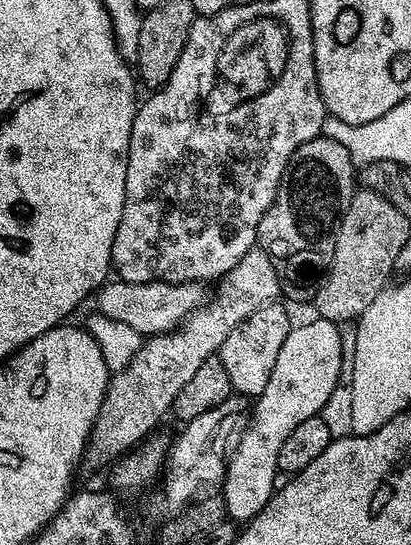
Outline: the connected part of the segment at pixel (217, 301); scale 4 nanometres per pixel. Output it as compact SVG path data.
M253 245L232 269L221 275L215 287L216 292L213 295L211 292L204 302L194 308L175 329L161 335L147 336L131 361L124 366L124 370L115 372L109 378L108 392L104 395L100 412L94 421L92 432L88 435L88 443L84 446L82 467L86 470L96 471L104 466L107 468L121 455L131 451L137 443L146 439L153 432L151 430L163 421L164 414L167 416L171 412L174 397L178 395L182 385L191 381L194 378L194 372L219 352L222 341L230 337L230 333L238 324L246 321L250 313L254 313L265 303L277 302L282 295L282 284L272 264L272 258L258 245Z

